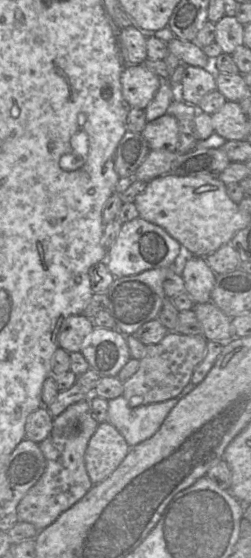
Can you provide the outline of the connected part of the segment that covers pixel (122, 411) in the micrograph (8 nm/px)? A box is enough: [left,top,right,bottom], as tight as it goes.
[108,395,177,447]

